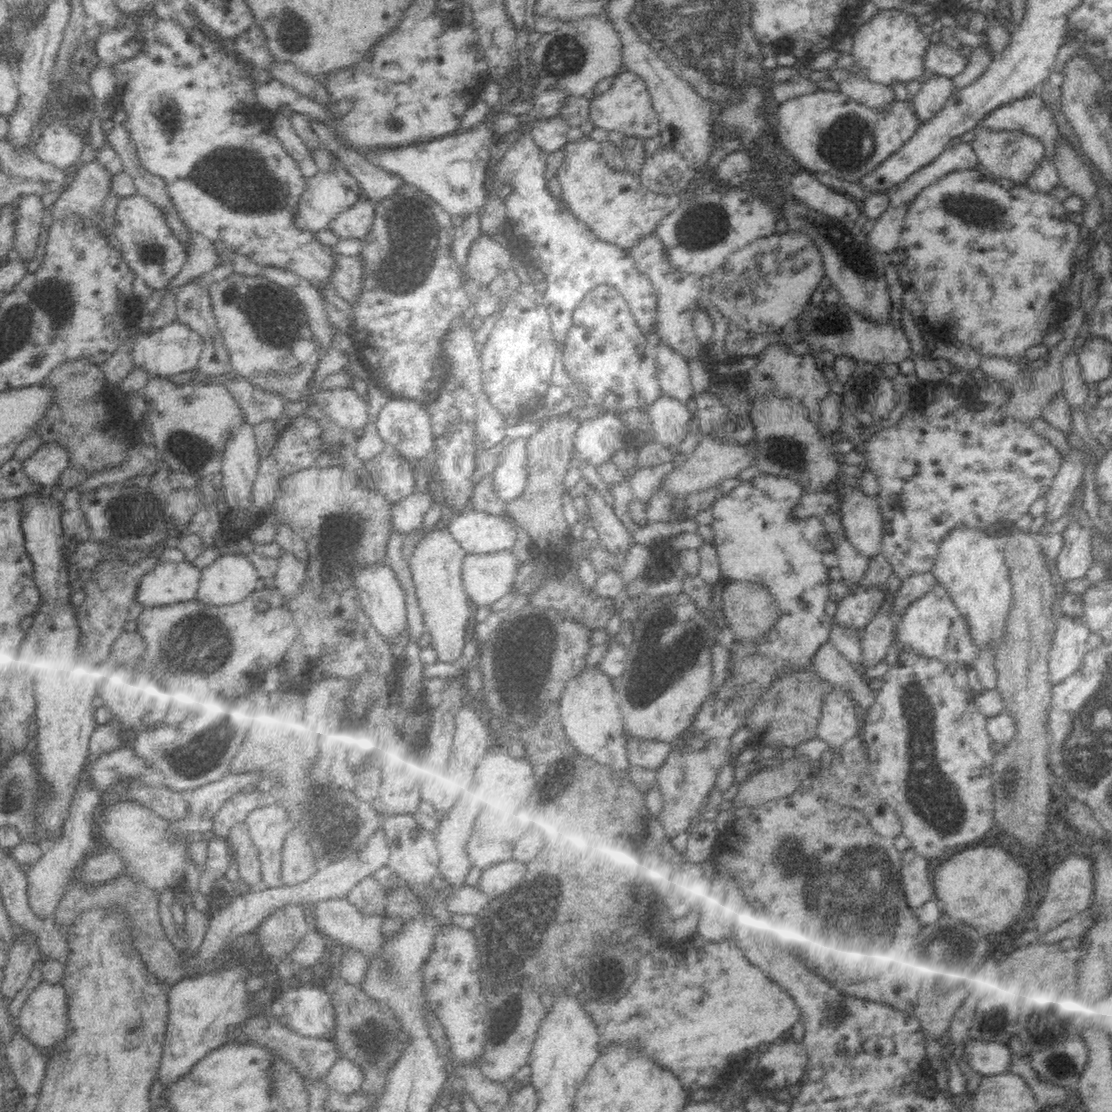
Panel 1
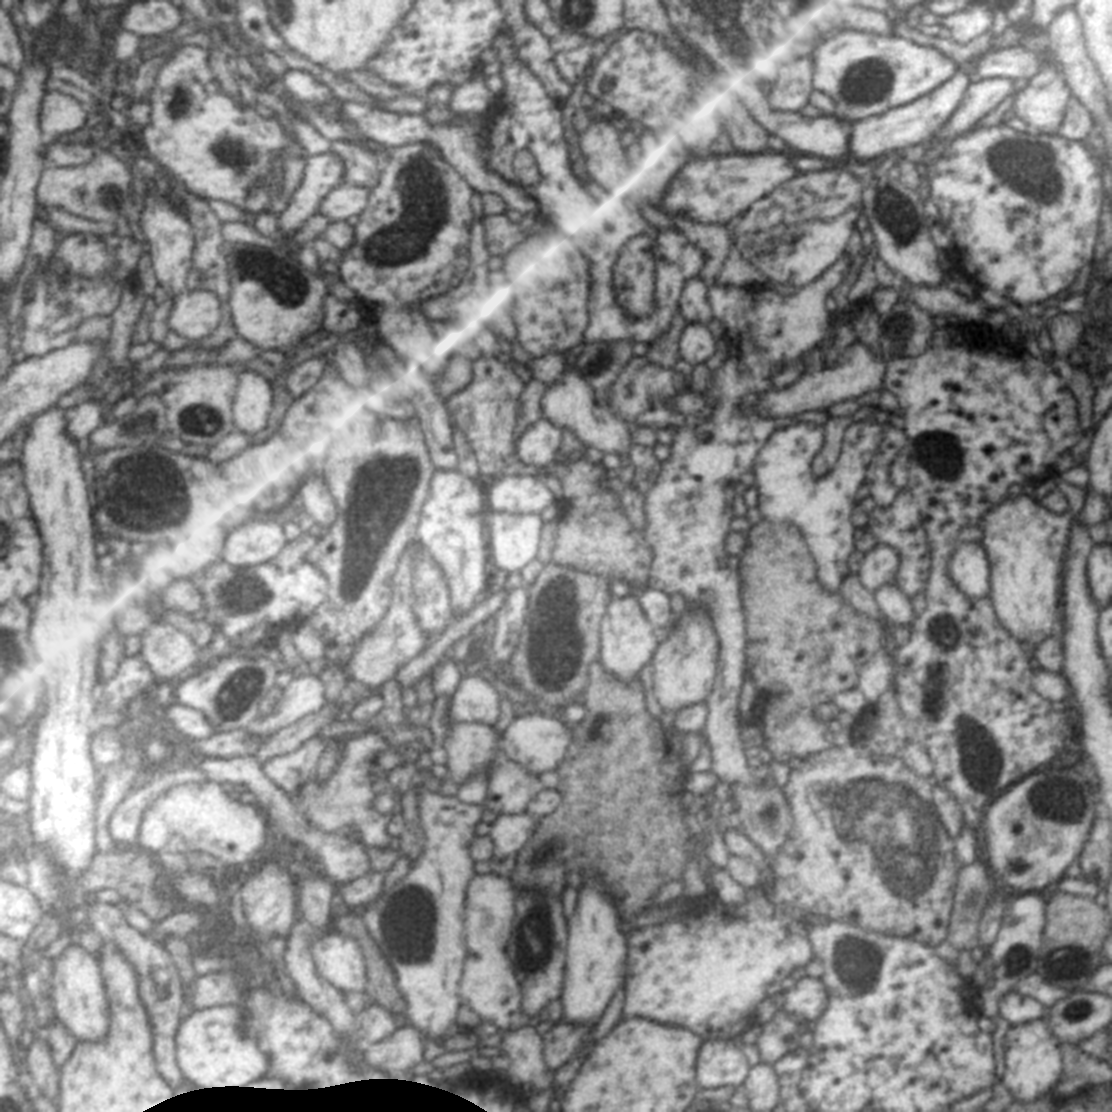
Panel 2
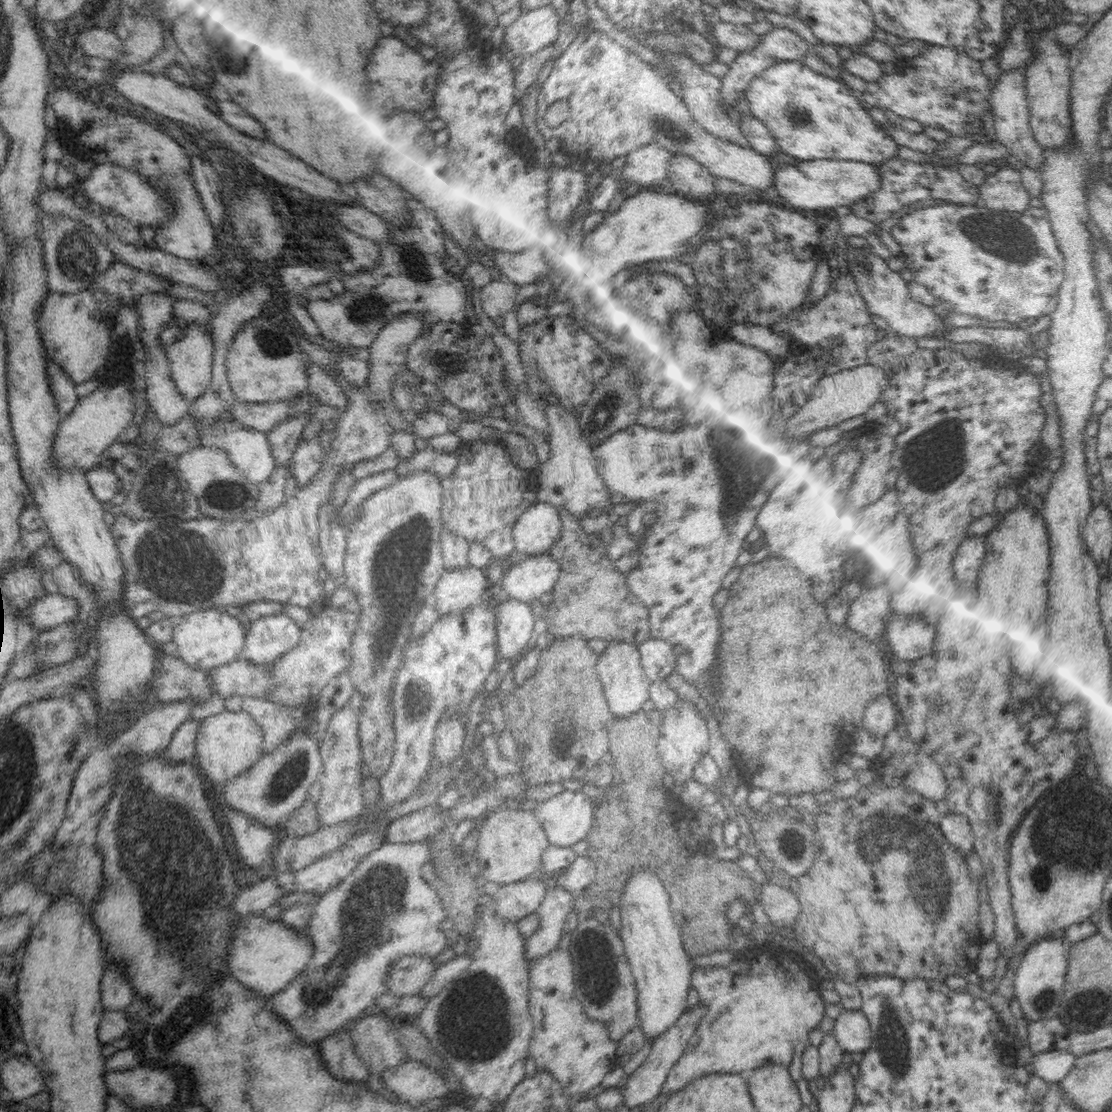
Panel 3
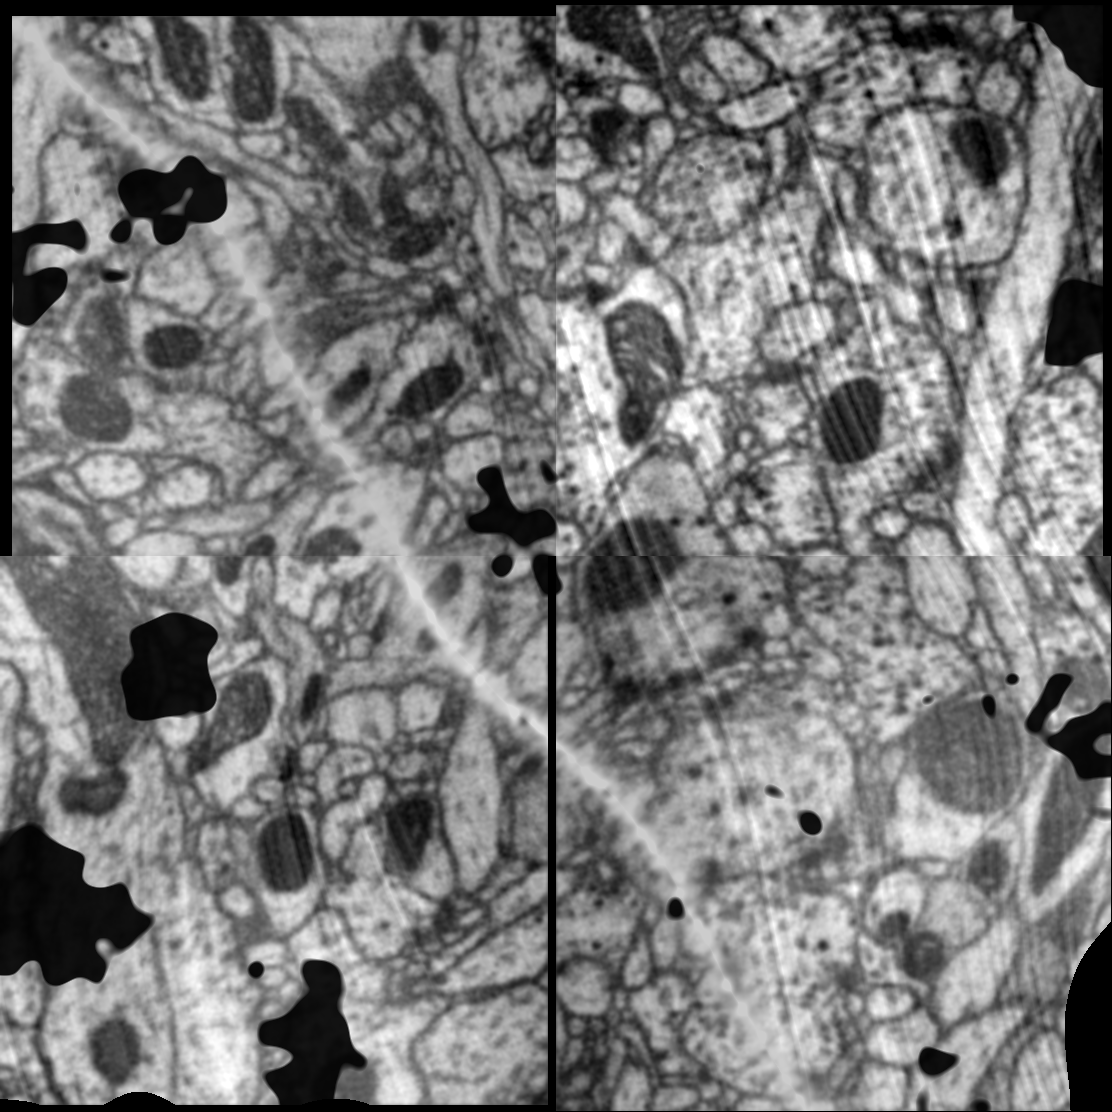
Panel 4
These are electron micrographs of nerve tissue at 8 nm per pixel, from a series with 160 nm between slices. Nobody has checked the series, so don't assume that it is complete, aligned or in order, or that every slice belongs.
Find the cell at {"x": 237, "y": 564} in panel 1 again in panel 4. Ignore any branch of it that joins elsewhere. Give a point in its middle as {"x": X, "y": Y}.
{"x": 189, "y": 487}

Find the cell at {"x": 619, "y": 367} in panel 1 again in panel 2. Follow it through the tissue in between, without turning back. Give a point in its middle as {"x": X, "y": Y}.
{"x": 634, "y": 275}

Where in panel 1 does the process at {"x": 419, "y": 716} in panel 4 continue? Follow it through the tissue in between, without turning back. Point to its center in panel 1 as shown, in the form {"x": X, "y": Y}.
{"x": 501, "y": 783}

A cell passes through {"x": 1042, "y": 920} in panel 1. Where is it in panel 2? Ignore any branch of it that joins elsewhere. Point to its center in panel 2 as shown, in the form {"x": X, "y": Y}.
{"x": 1097, "y": 861}

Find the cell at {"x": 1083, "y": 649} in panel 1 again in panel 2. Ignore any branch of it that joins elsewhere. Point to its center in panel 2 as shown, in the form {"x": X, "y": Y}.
{"x": 1103, "y": 569}

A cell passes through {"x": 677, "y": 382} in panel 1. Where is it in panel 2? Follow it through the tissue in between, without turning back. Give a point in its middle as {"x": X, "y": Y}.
{"x": 696, "y": 307}

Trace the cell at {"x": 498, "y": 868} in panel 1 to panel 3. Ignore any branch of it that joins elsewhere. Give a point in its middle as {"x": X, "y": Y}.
{"x": 554, "y": 910}

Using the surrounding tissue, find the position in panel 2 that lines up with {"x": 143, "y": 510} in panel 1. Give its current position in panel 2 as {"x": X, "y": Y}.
{"x": 157, "y": 484}

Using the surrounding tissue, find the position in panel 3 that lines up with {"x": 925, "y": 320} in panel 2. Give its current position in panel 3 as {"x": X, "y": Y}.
{"x": 900, "y": 349}

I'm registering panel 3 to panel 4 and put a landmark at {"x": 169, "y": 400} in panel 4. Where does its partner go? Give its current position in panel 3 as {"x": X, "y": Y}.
{"x": 246, "y": 550}

